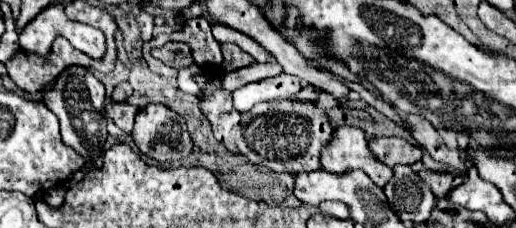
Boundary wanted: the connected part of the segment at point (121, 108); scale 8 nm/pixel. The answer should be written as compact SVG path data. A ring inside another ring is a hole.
M107 103L105 113L113 119L113 123L119 129L123 129L125 133L131 133L133 121L135 121L135 115L137 115L137 107L129 105L129 103Z

